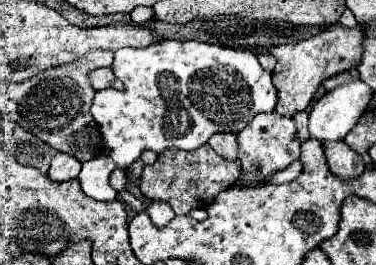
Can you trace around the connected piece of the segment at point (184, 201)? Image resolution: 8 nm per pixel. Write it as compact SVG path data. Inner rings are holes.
M205 145L195 151L169 149L161 153L153 165L145 165L139 189L147 199L169 203L175 215L187 215L191 209L209 207L215 201L215 195L235 185L237 179L239 179L239 163L225 161L209 145Z

